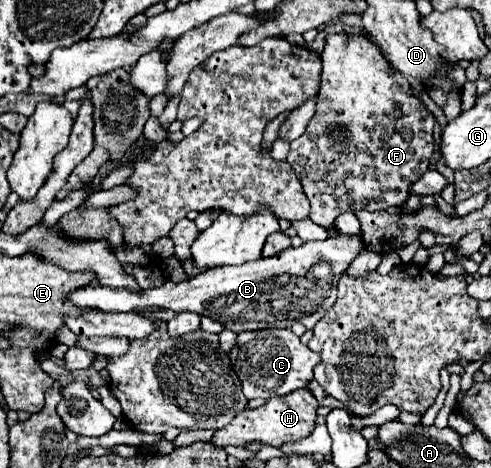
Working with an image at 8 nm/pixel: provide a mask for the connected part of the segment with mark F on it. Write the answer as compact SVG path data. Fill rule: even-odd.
M330 34L326 38L322 66L316 112L310 118L306 132L290 144L286 162L294 168L304 194L310 200L310 220L330 230L334 220L344 212L356 212L362 208L370 212L386 210L390 206L402 206L408 200L410 184L420 180L434 154L432 128L436 120L422 108L416 96L408 94L410 82L402 74L388 74L388 64L382 52L362 34Z

